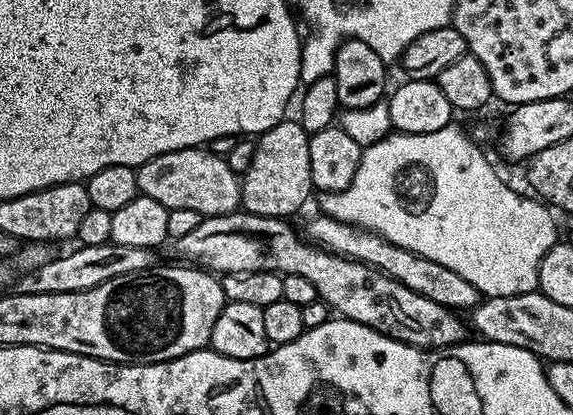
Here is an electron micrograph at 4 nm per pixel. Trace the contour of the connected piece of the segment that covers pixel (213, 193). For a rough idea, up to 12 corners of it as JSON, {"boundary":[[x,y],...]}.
{"boundary":[[204,147],[136,168],[141,195],[202,217],[242,207],[241,176]]}

